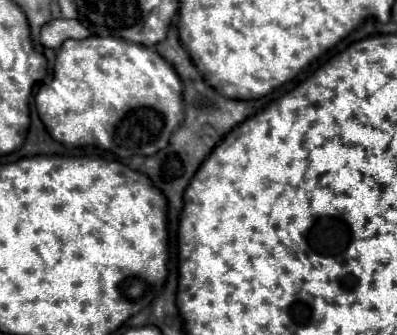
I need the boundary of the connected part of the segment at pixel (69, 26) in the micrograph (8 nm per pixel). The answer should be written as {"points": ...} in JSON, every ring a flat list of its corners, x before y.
{"points":[[51,20,41,28,41,44,45,48,53,48,57,50,65,40,73,38,73,40,83,40,89,36,89,30,79,24,79,20]]}

